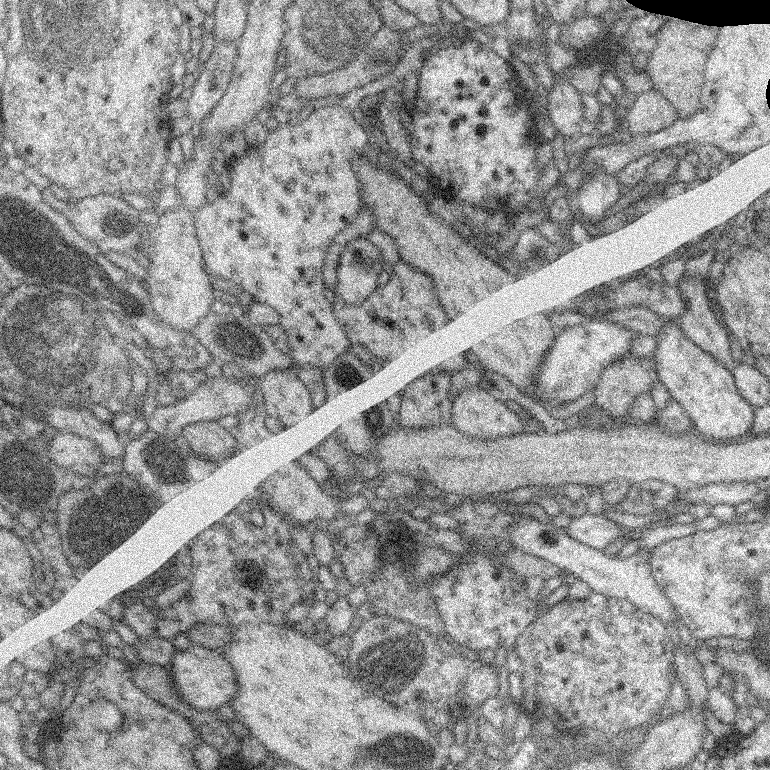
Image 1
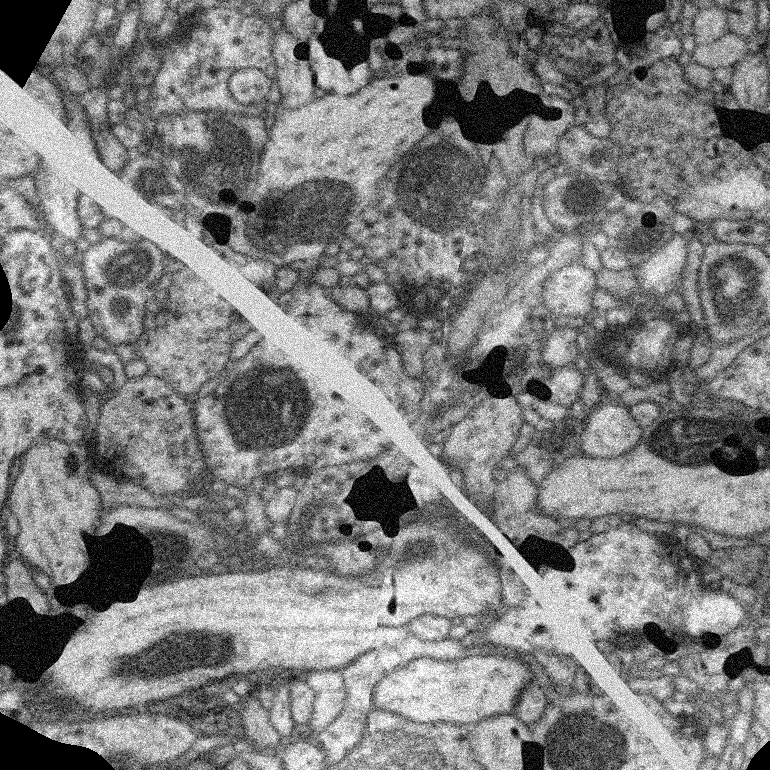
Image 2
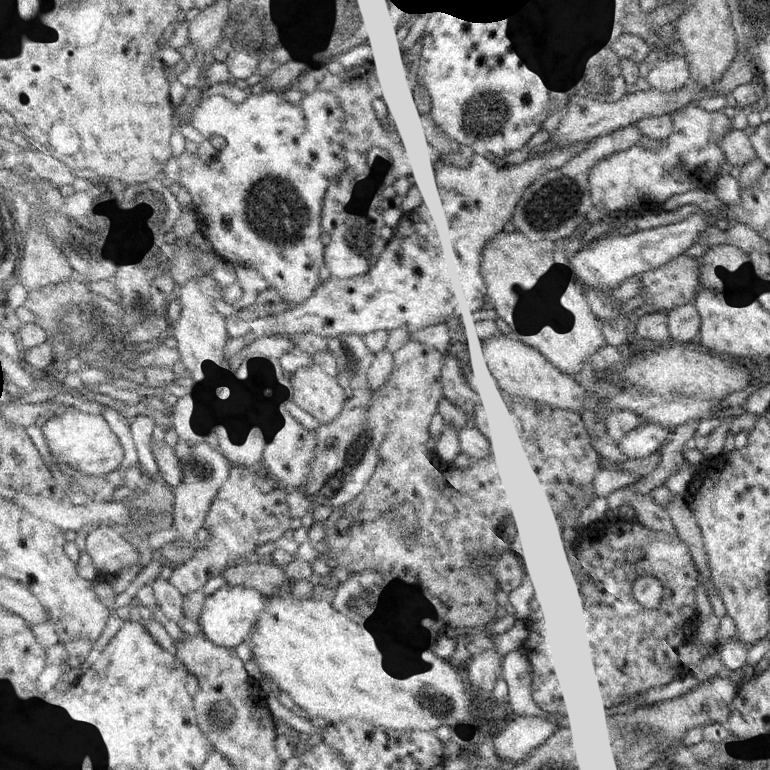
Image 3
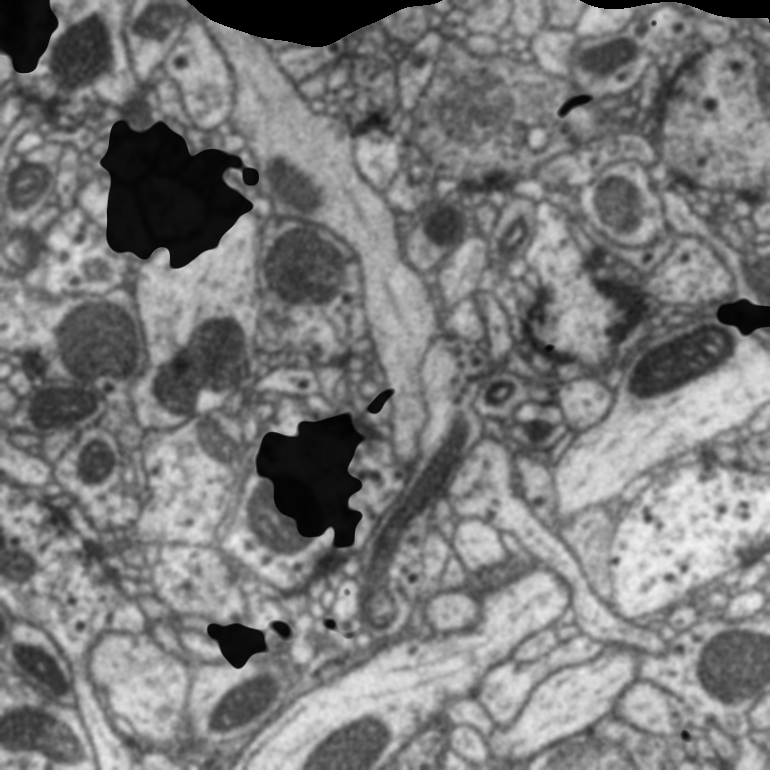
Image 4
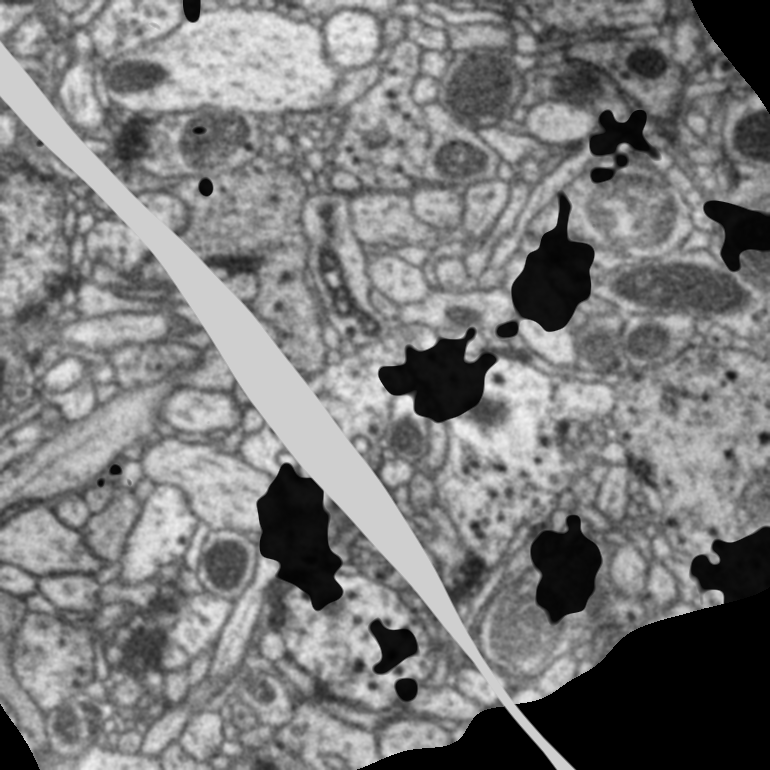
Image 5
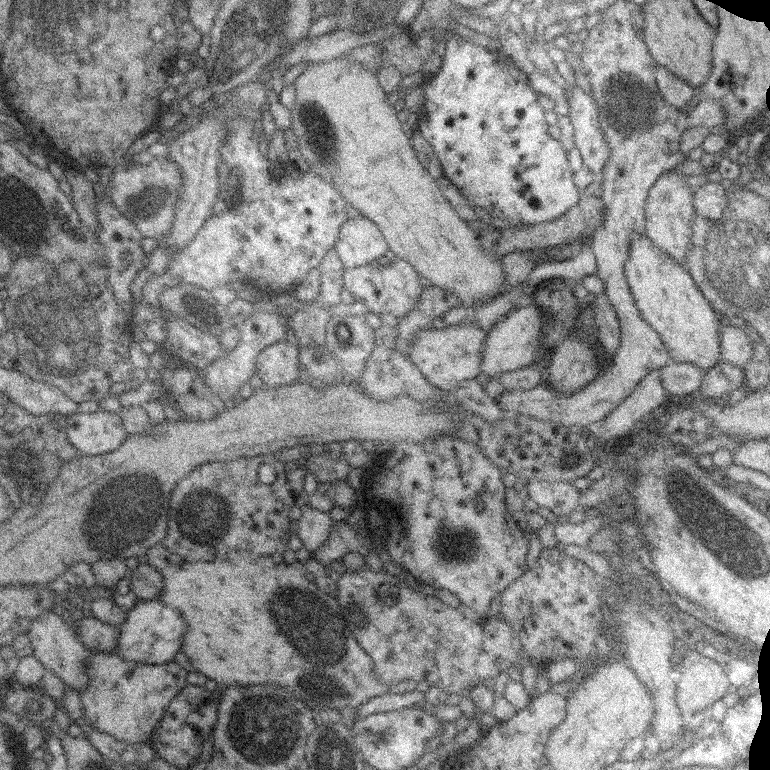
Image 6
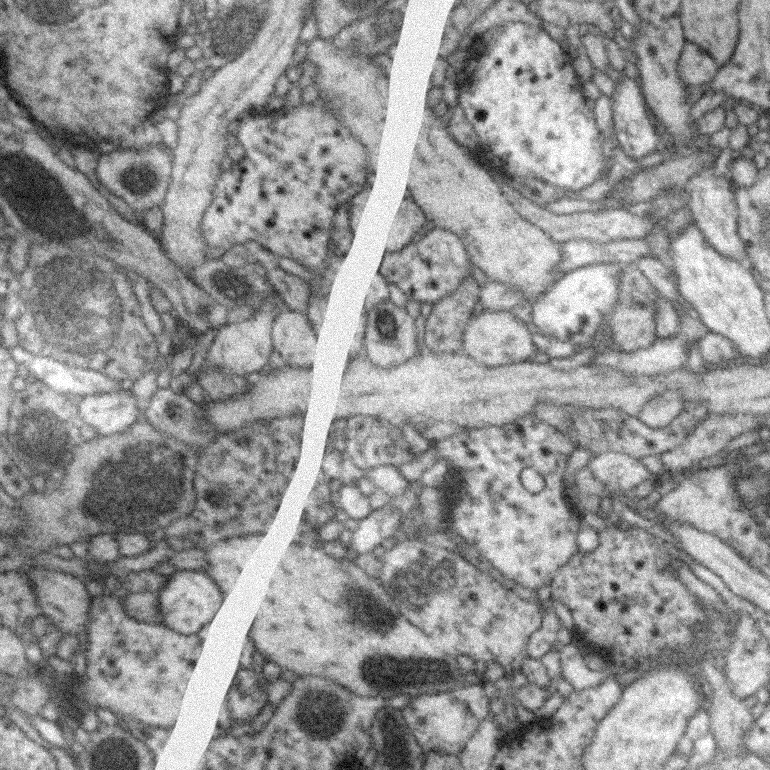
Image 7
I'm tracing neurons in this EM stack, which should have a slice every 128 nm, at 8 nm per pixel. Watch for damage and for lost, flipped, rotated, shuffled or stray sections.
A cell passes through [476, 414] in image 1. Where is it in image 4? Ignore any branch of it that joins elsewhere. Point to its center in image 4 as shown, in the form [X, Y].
[482, 490]

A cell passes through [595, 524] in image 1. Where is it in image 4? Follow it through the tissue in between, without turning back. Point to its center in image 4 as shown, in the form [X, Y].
[346, 607]

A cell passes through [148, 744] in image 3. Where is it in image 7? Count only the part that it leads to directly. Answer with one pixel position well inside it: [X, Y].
[141, 671]

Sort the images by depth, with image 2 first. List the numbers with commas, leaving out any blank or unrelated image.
2, 4, 6, 7, 1, 5, 3

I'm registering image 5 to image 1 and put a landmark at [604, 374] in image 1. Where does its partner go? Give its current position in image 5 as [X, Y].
[142, 515]

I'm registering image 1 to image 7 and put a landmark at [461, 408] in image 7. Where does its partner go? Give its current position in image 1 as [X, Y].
[434, 471]

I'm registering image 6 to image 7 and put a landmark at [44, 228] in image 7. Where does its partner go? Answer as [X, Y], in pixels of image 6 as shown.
[28, 255]

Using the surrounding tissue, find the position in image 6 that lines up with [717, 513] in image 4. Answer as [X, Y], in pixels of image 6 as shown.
[478, 112]

